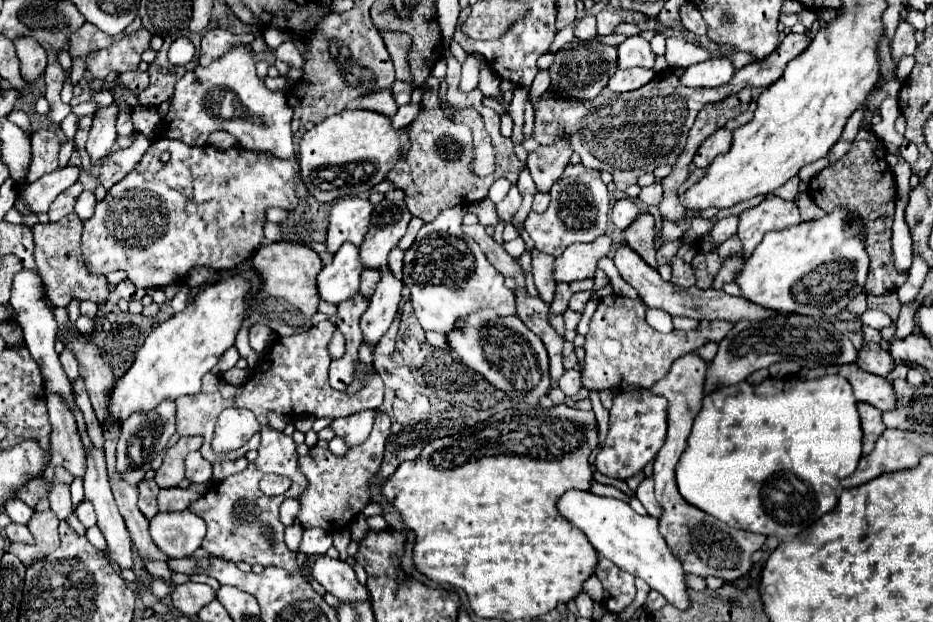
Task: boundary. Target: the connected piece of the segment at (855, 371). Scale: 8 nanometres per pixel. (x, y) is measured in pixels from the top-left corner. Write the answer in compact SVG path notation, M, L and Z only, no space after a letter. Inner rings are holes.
M856 364L838 366L836 374L844 376L852 384L854 396L858 402L868 402L882 412L896 408L896 394L894 394L892 382L888 382L886 378L864 372Z

